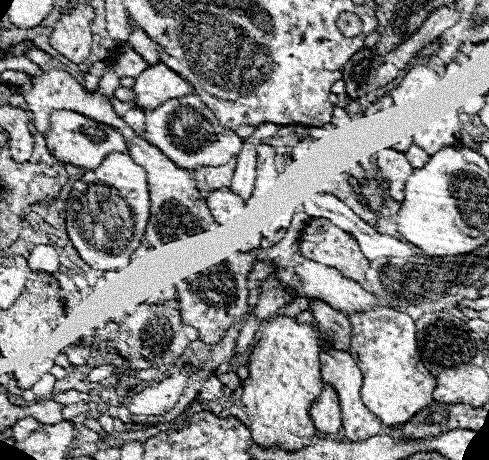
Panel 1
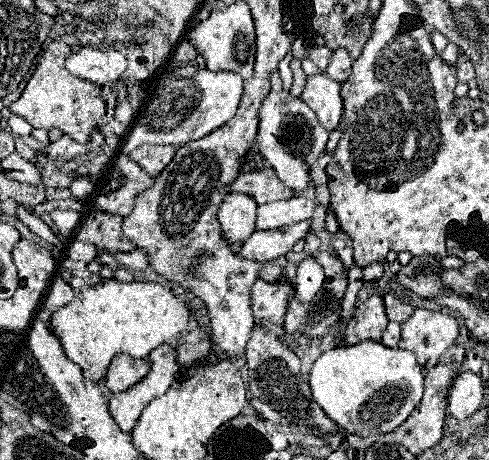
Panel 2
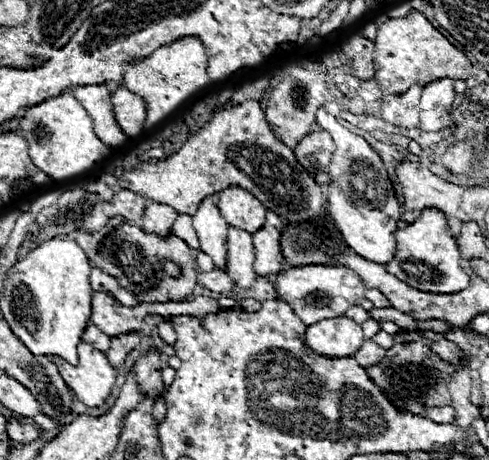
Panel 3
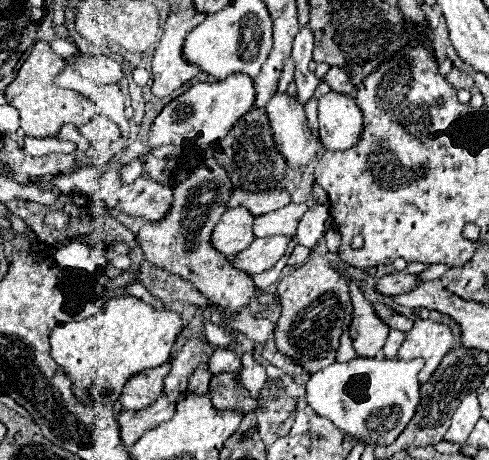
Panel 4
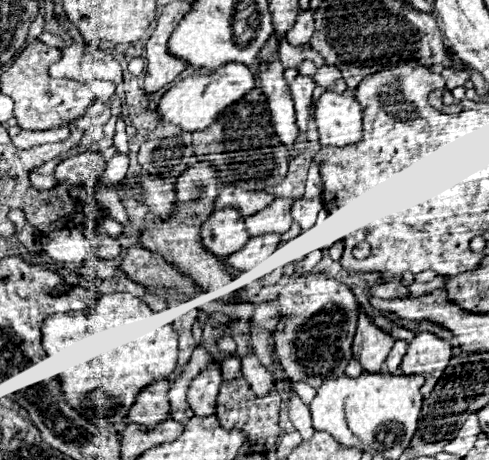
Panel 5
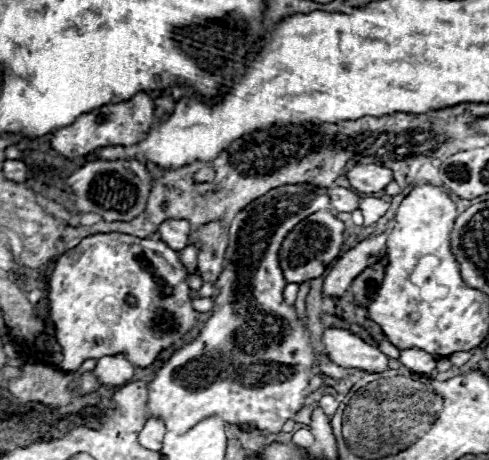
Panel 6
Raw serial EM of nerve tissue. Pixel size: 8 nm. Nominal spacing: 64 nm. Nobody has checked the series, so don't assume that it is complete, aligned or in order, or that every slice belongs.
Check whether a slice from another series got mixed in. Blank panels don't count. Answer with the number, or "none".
6

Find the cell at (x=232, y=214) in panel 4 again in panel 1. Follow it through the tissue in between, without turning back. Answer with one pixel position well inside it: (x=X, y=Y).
(x=230, y=209)

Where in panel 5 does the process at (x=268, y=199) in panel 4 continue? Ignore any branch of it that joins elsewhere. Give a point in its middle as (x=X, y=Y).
(x=249, y=202)

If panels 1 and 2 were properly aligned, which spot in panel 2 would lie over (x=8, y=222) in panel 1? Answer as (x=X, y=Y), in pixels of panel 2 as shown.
(x=145, y=33)

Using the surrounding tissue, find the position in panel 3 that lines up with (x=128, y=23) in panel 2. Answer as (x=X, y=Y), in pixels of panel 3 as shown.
(x=475, y=144)

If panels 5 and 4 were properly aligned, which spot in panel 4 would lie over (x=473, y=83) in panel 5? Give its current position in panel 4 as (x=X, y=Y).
(x=476, y=89)

